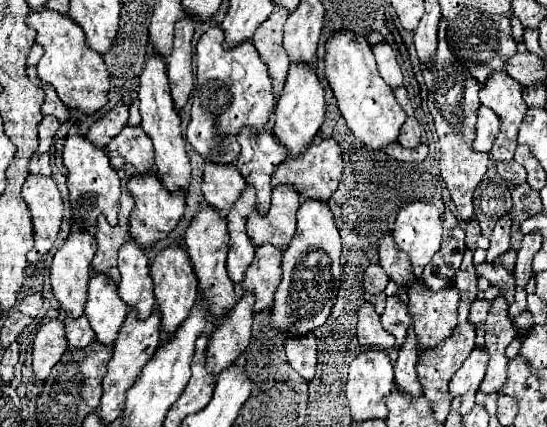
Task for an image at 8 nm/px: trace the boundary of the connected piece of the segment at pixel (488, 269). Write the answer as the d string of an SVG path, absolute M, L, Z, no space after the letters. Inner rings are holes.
M479 264L477 266L477 274L479 276L485 276L491 284L499 286L501 294L507 298L507 302L511 304L513 302L513 290L515 290L515 280L513 280L513 274L503 268L503 266L495 266L495 264Z

